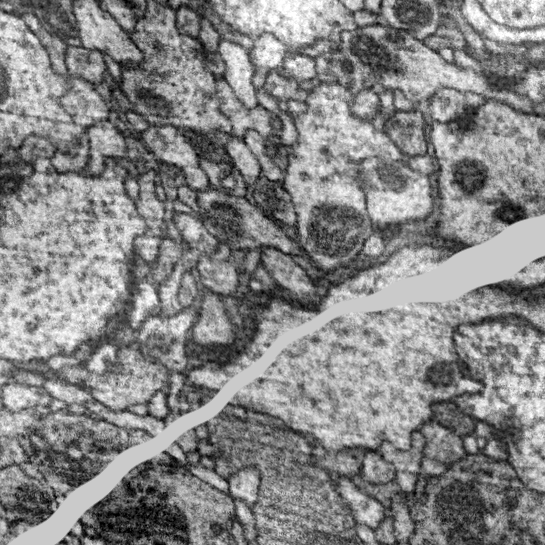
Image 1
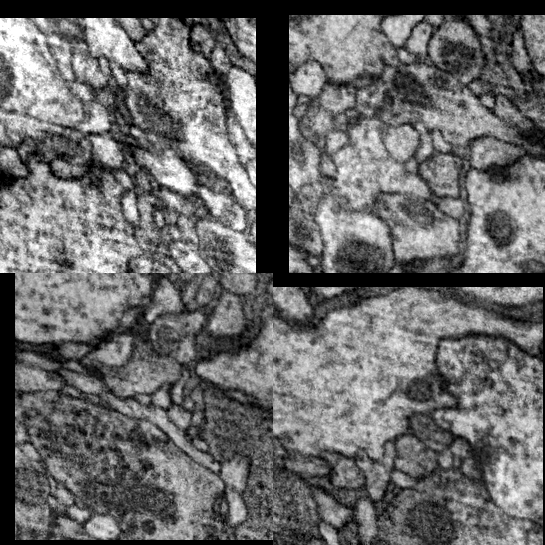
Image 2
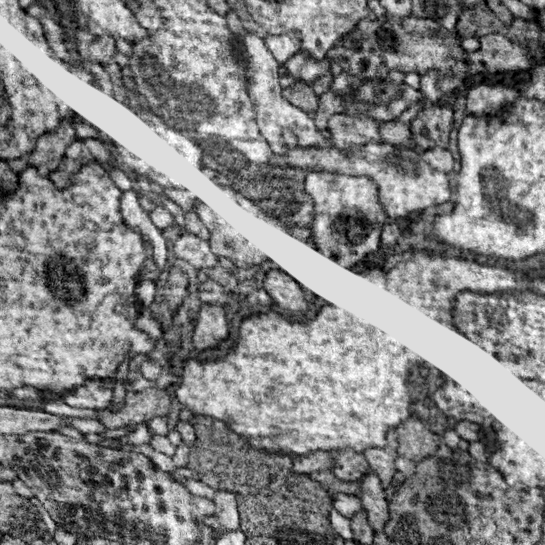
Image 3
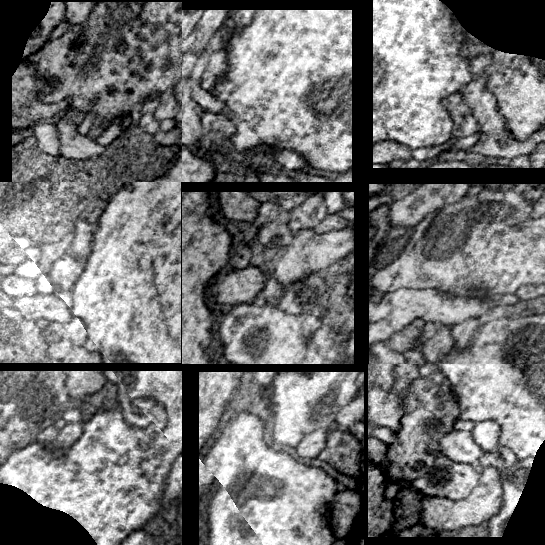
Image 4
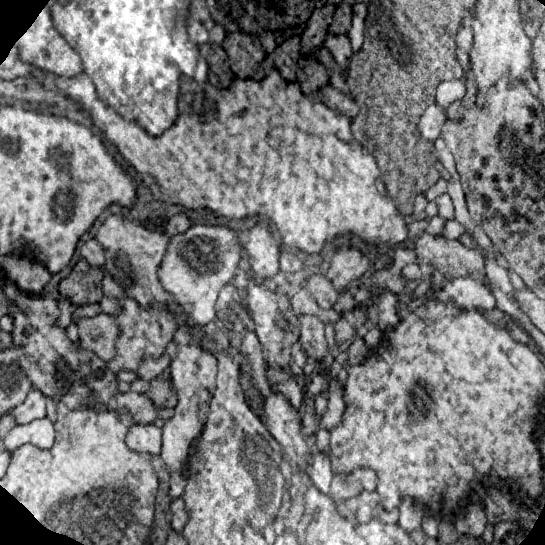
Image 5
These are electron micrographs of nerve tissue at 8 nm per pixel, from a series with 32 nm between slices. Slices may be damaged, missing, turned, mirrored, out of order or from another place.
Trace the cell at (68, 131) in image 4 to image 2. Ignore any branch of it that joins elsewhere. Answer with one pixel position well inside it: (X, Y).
(235, 471)

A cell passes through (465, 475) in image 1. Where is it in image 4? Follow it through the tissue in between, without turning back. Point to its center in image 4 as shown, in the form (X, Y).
(7, 391)

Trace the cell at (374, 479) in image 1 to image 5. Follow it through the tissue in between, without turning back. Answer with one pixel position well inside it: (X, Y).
(312, 75)

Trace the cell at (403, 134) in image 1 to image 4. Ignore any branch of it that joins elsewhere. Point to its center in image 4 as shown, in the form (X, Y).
(342, 451)

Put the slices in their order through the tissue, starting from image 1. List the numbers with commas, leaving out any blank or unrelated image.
1, 2, 5, 3, 4

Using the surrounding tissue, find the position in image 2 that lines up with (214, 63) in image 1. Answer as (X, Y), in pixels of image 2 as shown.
(222, 88)

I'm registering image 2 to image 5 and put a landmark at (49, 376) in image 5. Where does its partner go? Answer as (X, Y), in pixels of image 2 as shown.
(420, 80)

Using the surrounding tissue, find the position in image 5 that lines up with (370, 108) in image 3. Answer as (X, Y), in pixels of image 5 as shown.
(118, 337)

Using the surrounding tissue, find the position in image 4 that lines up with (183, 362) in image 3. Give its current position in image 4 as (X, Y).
(210, 167)

